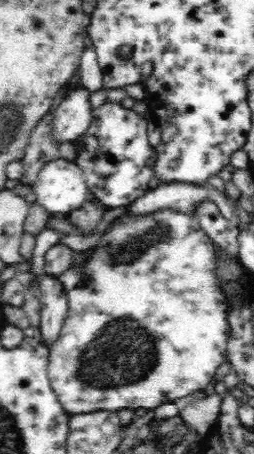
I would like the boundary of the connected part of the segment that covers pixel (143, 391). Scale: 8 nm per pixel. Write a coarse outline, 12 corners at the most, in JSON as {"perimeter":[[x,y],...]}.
{"perimeter":[[190,213],[105,231],[48,377],[64,413],[208,390],[227,306]]}

